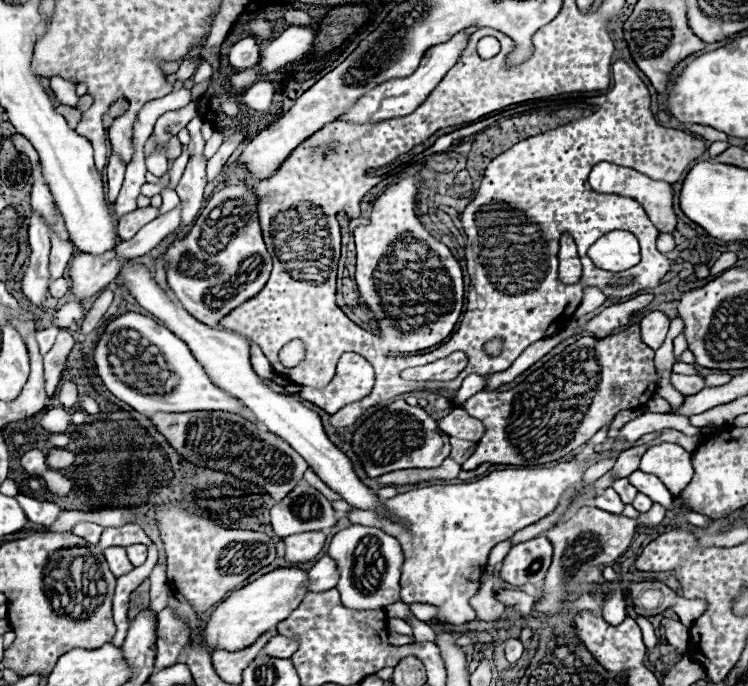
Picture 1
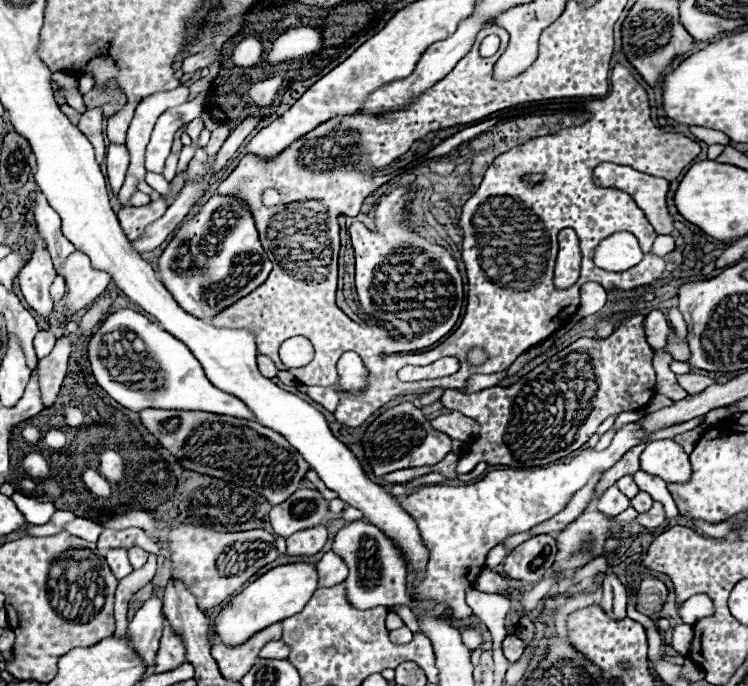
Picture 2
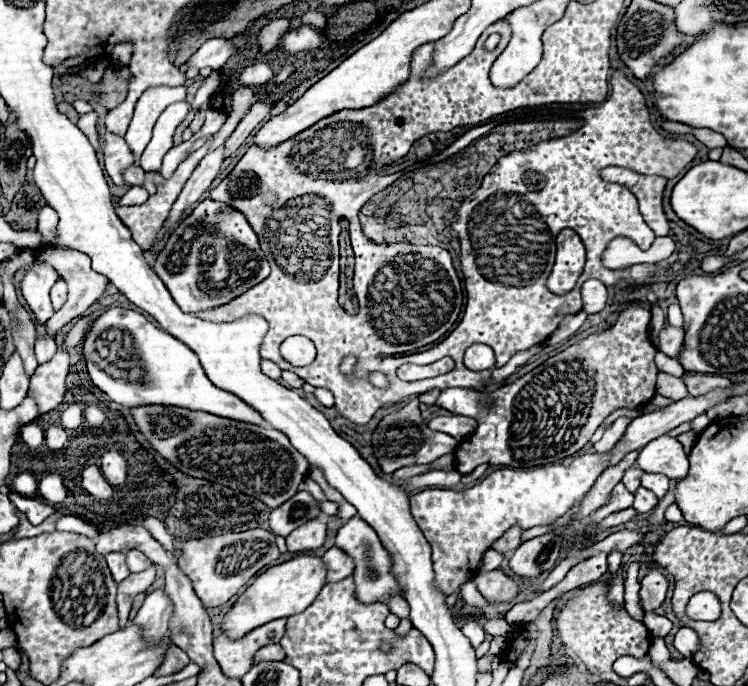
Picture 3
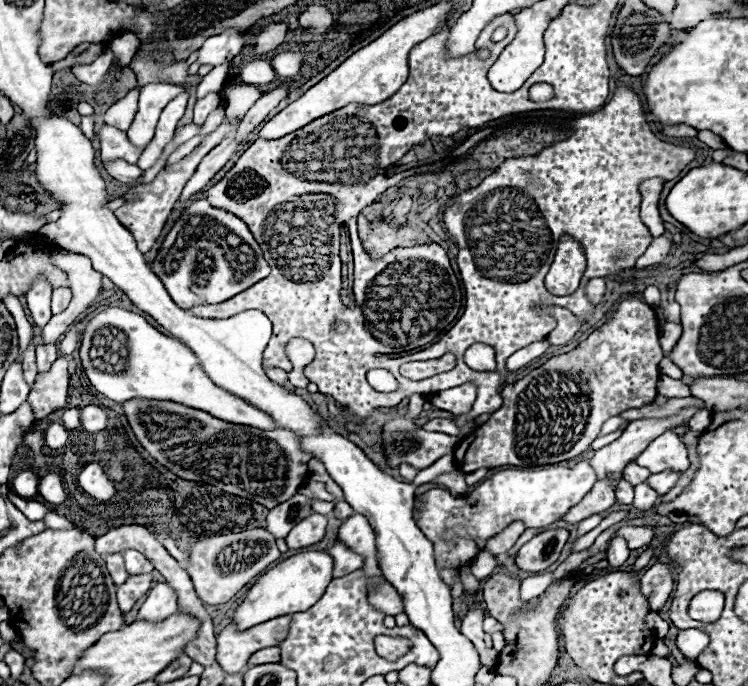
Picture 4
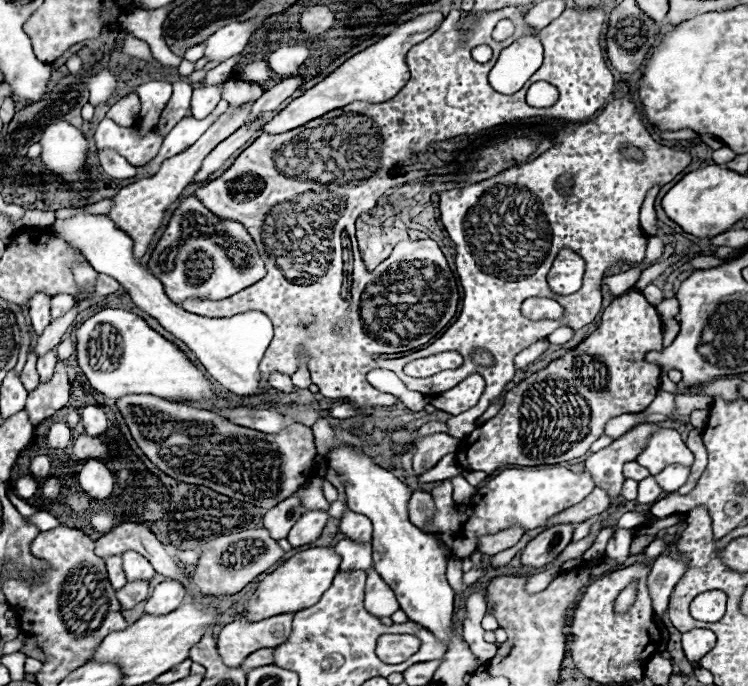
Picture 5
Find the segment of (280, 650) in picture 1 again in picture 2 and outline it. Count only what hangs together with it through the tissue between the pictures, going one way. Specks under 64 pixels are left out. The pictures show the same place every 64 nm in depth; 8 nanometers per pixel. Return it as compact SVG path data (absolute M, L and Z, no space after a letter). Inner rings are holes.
M272 640L260 650L260 658L274 658L274 660L282 660L288 654L290 654L290 646L284 644L282 640Z

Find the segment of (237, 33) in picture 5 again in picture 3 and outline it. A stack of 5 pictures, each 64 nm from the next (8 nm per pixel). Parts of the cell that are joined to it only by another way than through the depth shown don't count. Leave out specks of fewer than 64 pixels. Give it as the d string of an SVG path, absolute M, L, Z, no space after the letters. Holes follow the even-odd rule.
M212 38L186 62L188 68L222 68L228 58L236 54L236 46L228 38Z

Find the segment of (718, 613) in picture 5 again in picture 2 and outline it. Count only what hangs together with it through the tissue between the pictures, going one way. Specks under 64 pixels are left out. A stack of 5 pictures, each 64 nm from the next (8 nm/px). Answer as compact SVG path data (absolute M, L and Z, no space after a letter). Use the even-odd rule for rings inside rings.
M696 594L692 598L688 598L683 606L678 609L680 617L686 624L694 624L706 616L714 614L714 604L706 594Z

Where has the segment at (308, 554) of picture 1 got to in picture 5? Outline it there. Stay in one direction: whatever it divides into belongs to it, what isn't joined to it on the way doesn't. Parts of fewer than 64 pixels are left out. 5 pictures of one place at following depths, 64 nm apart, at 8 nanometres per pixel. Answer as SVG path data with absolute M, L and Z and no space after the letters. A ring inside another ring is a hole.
M308 510L290 530L288 534L288 542L298 548L298 546L304 546L304 544L310 544L314 540L320 538L324 526L326 526L326 520L328 520L328 512L320 512L320 510Z

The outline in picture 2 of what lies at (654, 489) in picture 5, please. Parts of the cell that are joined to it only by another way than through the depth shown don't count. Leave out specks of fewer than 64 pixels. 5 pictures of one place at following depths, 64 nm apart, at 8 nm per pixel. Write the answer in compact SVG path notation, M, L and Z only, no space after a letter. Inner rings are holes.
M638 492L636 494L636 498L632 498L630 500L630 504L632 504L632 508L636 508L638 512L648 512L650 508L652 508L652 498L646 494L646 492Z

